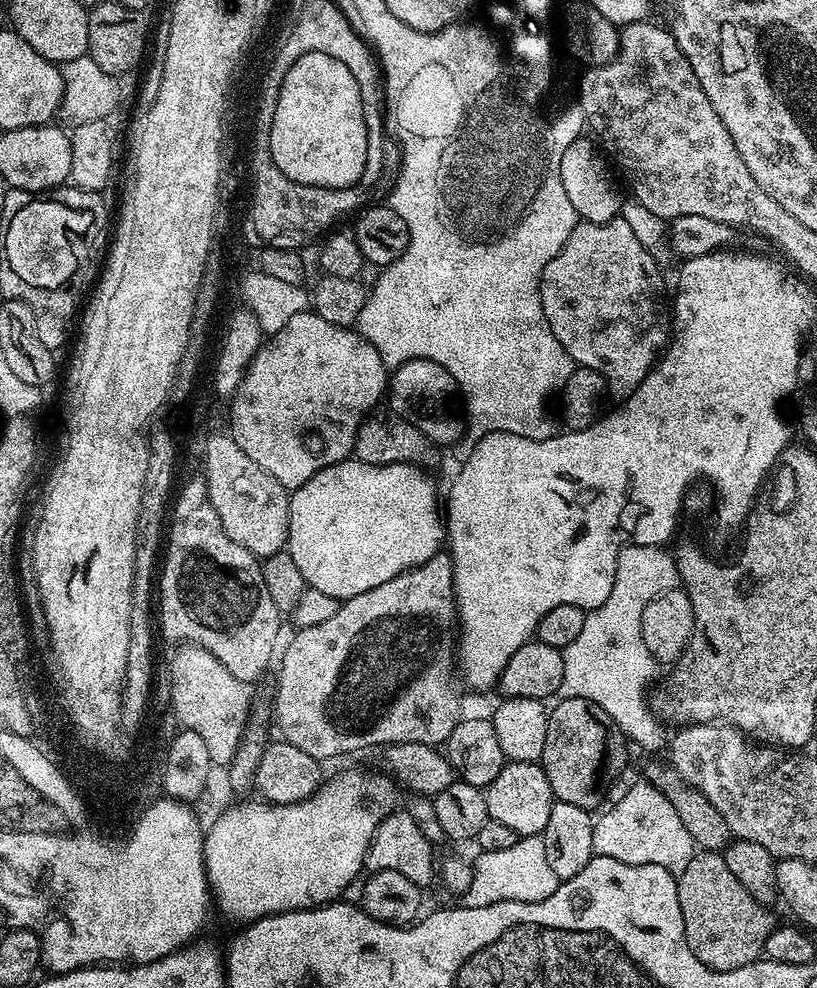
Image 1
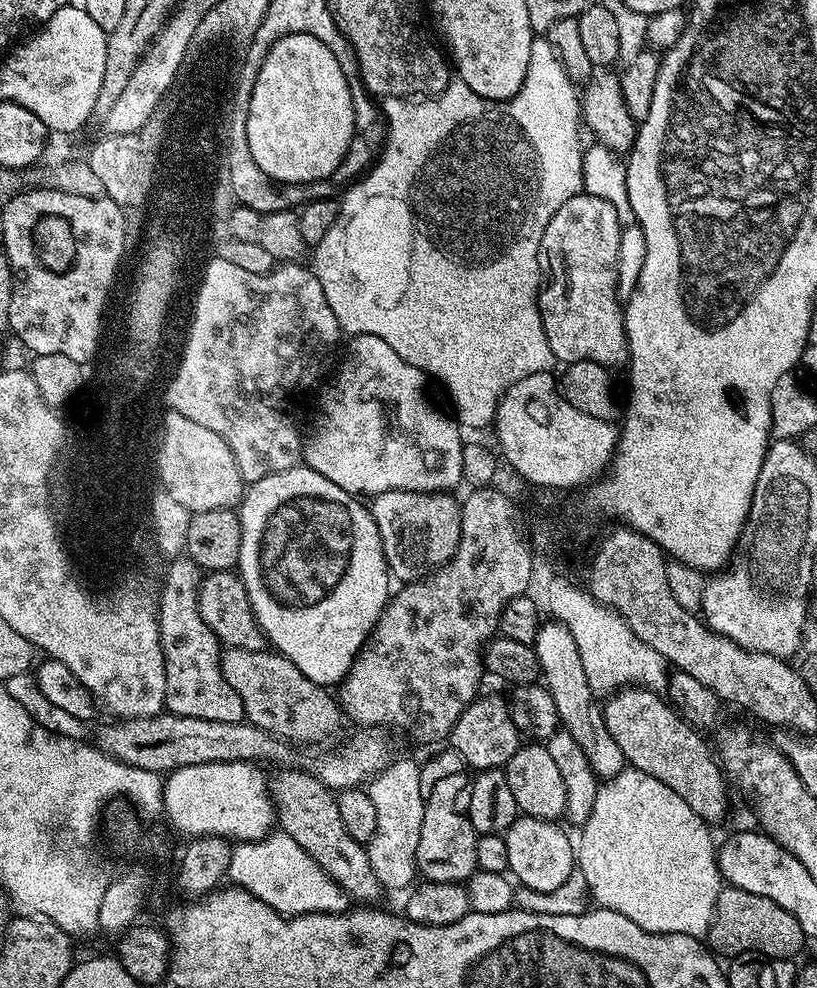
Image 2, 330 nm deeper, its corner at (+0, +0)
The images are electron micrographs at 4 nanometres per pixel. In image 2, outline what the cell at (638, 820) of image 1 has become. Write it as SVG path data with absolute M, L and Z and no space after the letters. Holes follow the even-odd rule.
M625 766L617 776L599 785L594 810L590 810L590 818L578 834L578 870L586 874L591 899L599 907L626 914L630 922L647 932L704 938L722 887L718 848L715 843L712 845L712 832L670 786L642 770Z

